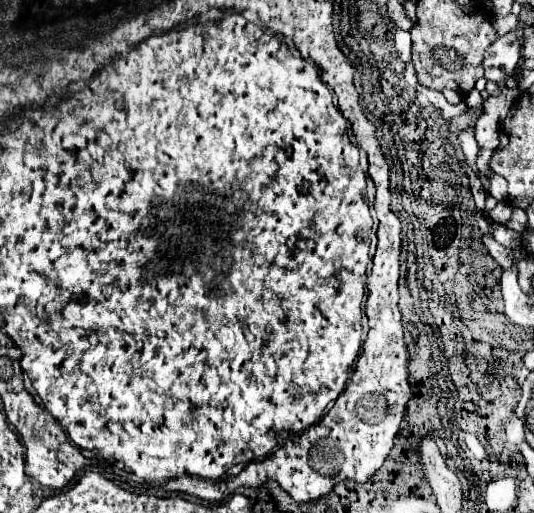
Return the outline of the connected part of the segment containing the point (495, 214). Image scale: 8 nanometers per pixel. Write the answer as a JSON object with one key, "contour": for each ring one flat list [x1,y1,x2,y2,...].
{"contour":[[499,202,490,212,491,219,496,223,505,224,512,216,512,207,508,203]]}

